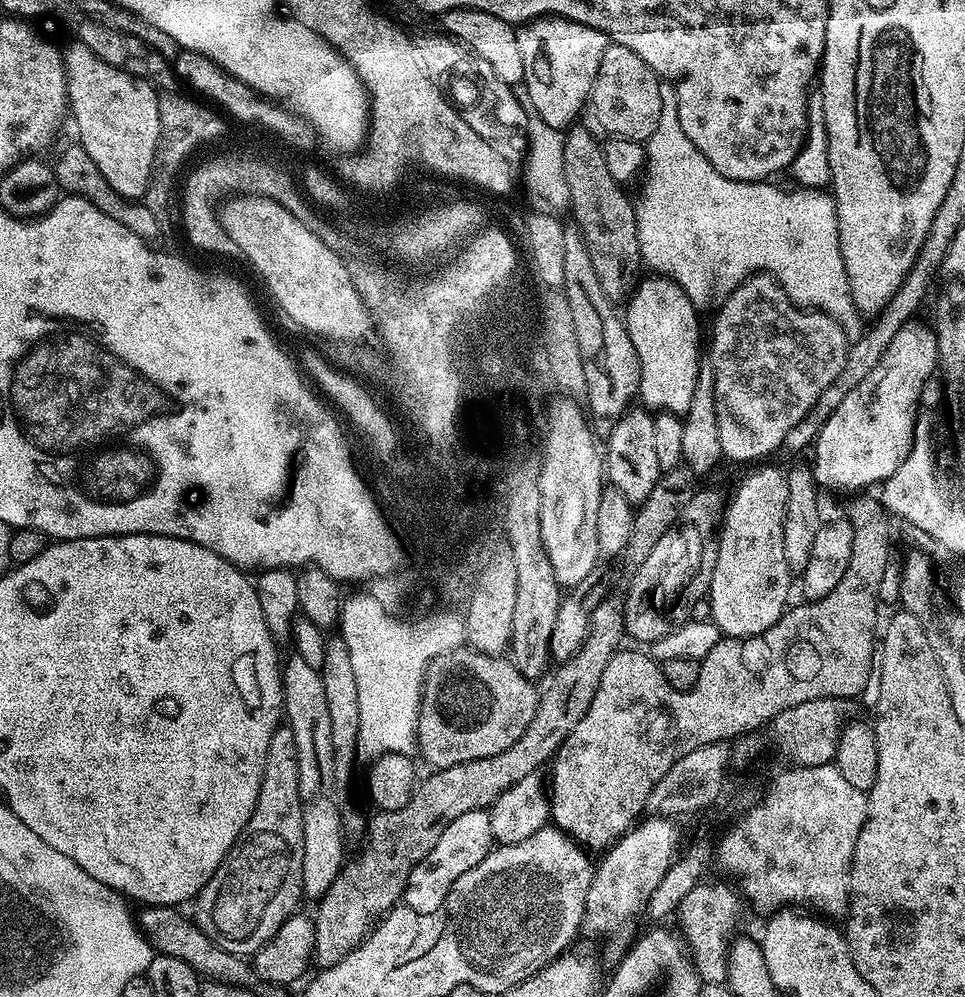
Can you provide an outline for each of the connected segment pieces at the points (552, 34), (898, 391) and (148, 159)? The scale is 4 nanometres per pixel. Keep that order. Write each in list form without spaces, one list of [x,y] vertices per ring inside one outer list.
[[[542,16],[519,29],[518,46],[522,50],[522,62],[526,62],[522,88],[528,91],[535,119],[561,130],[577,121],[576,115],[583,108],[585,111],[589,103],[598,62],[602,62],[602,54],[609,43],[605,32],[573,20],[563,20],[561,16]]]
[[[916,323],[904,324],[902,330],[894,334],[878,366],[874,366],[874,370],[870,370],[870,374],[866,374],[866,378],[862,378],[862,382],[858,382],[858,386],[854,386],[854,390],[850,390],[846,398],[842,398],[838,410],[834,410],[821,426],[814,445],[816,457],[810,465],[812,476],[821,489],[829,488],[832,492],[848,492],[847,494],[871,489],[868,488],[871,484],[876,486],[890,478],[890,474],[894,474],[894,470],[902,466],[906,454],[910,454],[912,434],[918,419],[916,403],[920,400],[920,391],[923,390],[924,383],[931,378],[932,372],[934,376],[938,368],[935,331],[929,325],[927,328],[924,324]]]
[[[73,42],[63,49],[63,54],[70,120],[76,123],[78,143],[118,194],[139,201],[146,196],[157,166],[161,97],[143,75],[131,76],[123,67],[102,62],[85,44]]]

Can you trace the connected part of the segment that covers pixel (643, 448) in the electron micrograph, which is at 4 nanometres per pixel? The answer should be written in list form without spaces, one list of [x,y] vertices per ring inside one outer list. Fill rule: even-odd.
[[[632,406],[623,412],[606,433],[606,480],[616,488],[633,506],[639,506],[650,494],[662,474],[654,451],[653,413],[643,406]]]

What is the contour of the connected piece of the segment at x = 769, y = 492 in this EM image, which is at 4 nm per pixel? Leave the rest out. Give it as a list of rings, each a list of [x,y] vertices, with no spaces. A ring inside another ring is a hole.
[[[756,466],[749,476],[744,476],[740,480],[740,485],[736,488],[736,493],[733,494],[732,500],[727,501],[724,509],[723,517],[719,522],[718,535],[716,537],[717,544],[717,560],[714,562],[714,566],[711,570],[712,581],[709,582],[709,590],[706,595],[706,603],[712,607],[712,613],[710,613],[710,619],[712,623],[717,624],[720,627],[721,633],[724,636],[738,636],[741,638],[759,638],[763,632],[770,630],[770,626],[774,626],[779,622],[780,617],[784,615],[786,611],[786,605],[788,600],[788,587],[793,587],[794,574],[786,566],[786,549],[782,543],[784,537],[784,511],[786,510],[786,498],[788,497],[788,491],[786,490],[786,482],[788,481],[787,475],[782,471],[779,472],[776,468],[760,468],[764,466]]]

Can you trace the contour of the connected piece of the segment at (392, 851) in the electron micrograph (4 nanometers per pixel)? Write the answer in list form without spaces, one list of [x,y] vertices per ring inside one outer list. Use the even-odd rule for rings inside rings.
[[[601,599],[596,606],[596,611],[592,613],[592,618],[588,626],[588,636],[582,642],[580,649],[575,652],[569,660],[563,661],[556,669],[548,681],[543,681],[539,689],[540,701],[538,710],[534,710],[534,718],[530,721],[530,726],[510,750],[502,750],[502,754],[494,754],[490,758],[478,758],[470,762],[462,762],[458,766],[441,768],[433,771],[432,776],[428,776],[417,783],[410,802],[402,806],[402,810],[390,810],[389,812],[377,811],[373,820],[369,819],[366,824],[366,831],[363,833],[364,849],[357,854],[356,860],[349,859],[341,868],[340,873],[326,890],[324,896],[319,897],[320,909],[314,912],[316,929],[314,930],[314,964],[317,969],[323,970],[342,962],[350,953],[355,952],[356,947],[364,941],[364,937],[371,933],[374,925],[385,914],[392,911],[401,903],[404,887],[410,878],[410,870],[434,850],[434,842],[442,838],[442,830],[458,818],[458,814],[466,814],[470,810],[479,808],[491,809],[492,803],[502,795],[514,782],[522,782],[522,778],[537,775],[540,767],[547,765],[556,751],[566,742],[570,730],[582,722],[586,710],[590,710],[590,702],[594,702],[594,690],[598,690],[598,682],[602,682],[602,670],[606,670],[606,662],[610,662],[612,655],[621,647],[620,639],[624,640],[626,633],[624,629],[624,610],[621,601]]]

